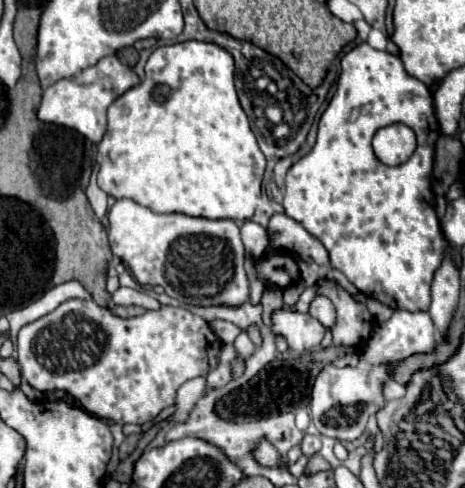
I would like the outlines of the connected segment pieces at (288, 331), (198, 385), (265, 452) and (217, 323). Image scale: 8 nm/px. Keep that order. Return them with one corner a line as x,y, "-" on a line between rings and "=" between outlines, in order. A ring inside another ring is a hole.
282,308
272,316
272,332
282,334
288,340
290,350
302,354
320,348
326,328
309,313
=
194,378
194,380
188,380
186,384
180,386
180,390
176,392
176,410
172,414
172,418
176,422
186,422
192,408
196,406
198,398
202,396
204,392
204,378
=
262,442
256,452
254,452
256,460
262,464
262,466
276,466
280,462
280,456
278,456
278,450
270,444
270,442
=
214,320
214,322
210,322
210,326
212,326
212,330
216,332
216,336
218,336
222,342
234,342
234,338
242,332
236,324
224,322
224,320

